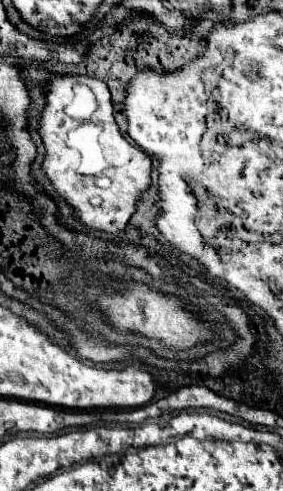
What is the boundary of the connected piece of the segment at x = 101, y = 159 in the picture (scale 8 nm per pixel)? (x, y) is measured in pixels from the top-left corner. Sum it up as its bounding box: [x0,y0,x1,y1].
[37,73,151,235]

